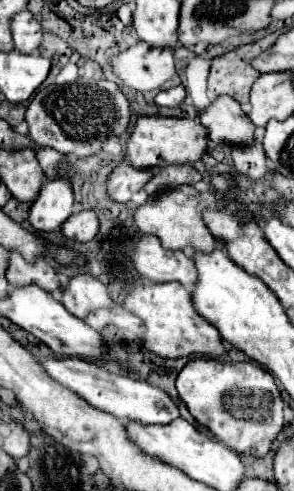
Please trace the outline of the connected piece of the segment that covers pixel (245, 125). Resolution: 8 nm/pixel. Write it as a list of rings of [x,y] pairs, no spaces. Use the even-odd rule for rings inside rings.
[[[220,96],[214,104],[210,104],[200,114],[200,122],[214,142],[228,142],[232,146],[244,146],[254,142],[256,126],[252,126],[248,114],[230,96]]]

